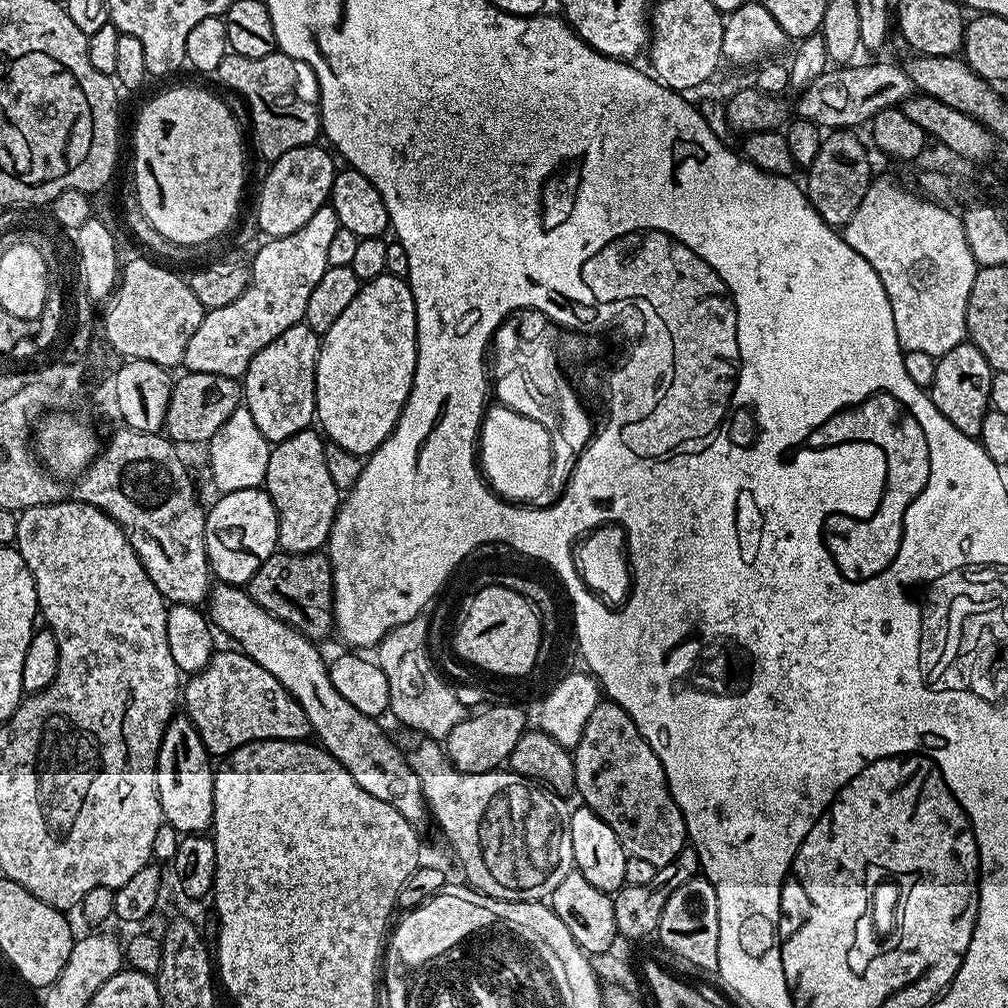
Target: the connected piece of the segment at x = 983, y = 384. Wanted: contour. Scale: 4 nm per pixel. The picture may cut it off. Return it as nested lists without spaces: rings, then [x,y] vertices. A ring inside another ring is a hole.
[[[971,342],[954,346],[945,356],[936,361],[936,373],[930,389],[934,406],[962,434],[973,438],[979,437],[982,430],[982,418],[990,410],[990,382],[993,370],[982,358],[982,350]]]

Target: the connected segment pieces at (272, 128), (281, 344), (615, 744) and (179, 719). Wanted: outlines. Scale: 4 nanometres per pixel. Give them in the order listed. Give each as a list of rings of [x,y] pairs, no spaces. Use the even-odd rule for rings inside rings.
[[[279,50],[266,54],[262,58],[246,58],[237,52],[229,51],[228,56],[222,58],[222,62],[218,62],[214,73],[215,79],[220,79],[226,87],[236,91],[235,95],[246,105],[247,115],[249,117],[252,115],[252,140],[256,143],[256,148],[265,162],[282,158],[282,154],[295,148],[317,143],[322,132],[319,107],[313,101],[311,104],[310,101],[303,100],[298,93],[292,92],[296,88],[296,68],[298,69],[297,61]]]
[[[303,322],[278,334],[270,346],[254,354],[254,362],[242,377],[242,400],[254,414],[262,438],[275,446],[286,438],[305,431],[316,420],[316,367],[320,353],[321,333],[310,330]]]
[[[615,702],[600,703],[586,721],[572,761],[578,796],[618,834],[629,856],[654,862],[656,869],[678,858],[688,840],[684,815],[668,789],[658,754],[644,741],[625,708]]]
[[[187,714],[173,716],[162,734],[156,759],[156,785],[165,824],[180,834],[204,834],[211,829],[214,814],[214,764],[194,722]]]

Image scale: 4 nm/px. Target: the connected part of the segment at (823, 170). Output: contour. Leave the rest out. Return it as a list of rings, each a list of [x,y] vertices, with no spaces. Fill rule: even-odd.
[[[852,130],[829,131],[821,139],[818,154],[806,170],[808,201],[820,217],[837,230],[843,229],[850,218],[854,218],[854,210],[862,206],[862,198],[866,198],[866,190],[874,179],[872,160],[856,135]]]

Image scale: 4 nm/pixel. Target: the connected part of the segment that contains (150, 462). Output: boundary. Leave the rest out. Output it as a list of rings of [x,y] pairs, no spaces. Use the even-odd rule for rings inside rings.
[[[117,428],[84,475],[75,481],[75,499],[102,510],[122,529],[165,601],[203,605],[214,576],[204,541],[206,508],[196,498],[193,473],[182,464],[167,435]]]

